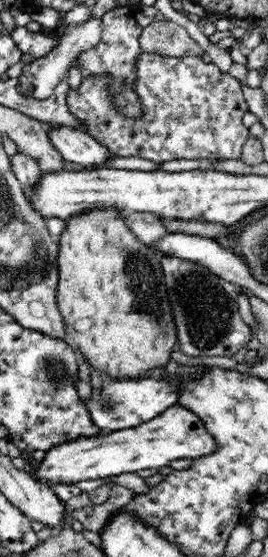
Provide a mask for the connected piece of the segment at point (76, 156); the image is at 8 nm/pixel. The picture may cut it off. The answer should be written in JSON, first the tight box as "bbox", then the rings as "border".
{"bbox":[47,123,113,170],"border":[[[51,123],[51,126],[47,136],[57,151],[63,154],[66,161],[93,170],[93,167],[97,167],[97,165],[103,167],[103,163],[107,163],[113,158],[113,154],[89,133],[56,123]]]}

